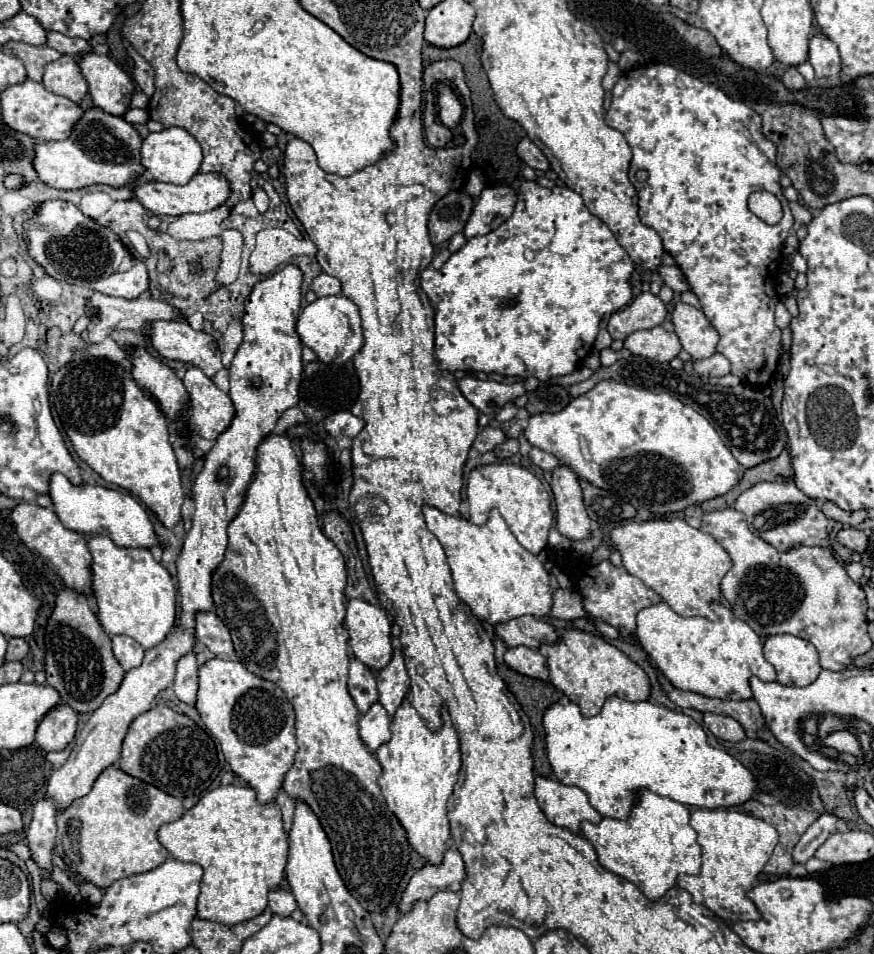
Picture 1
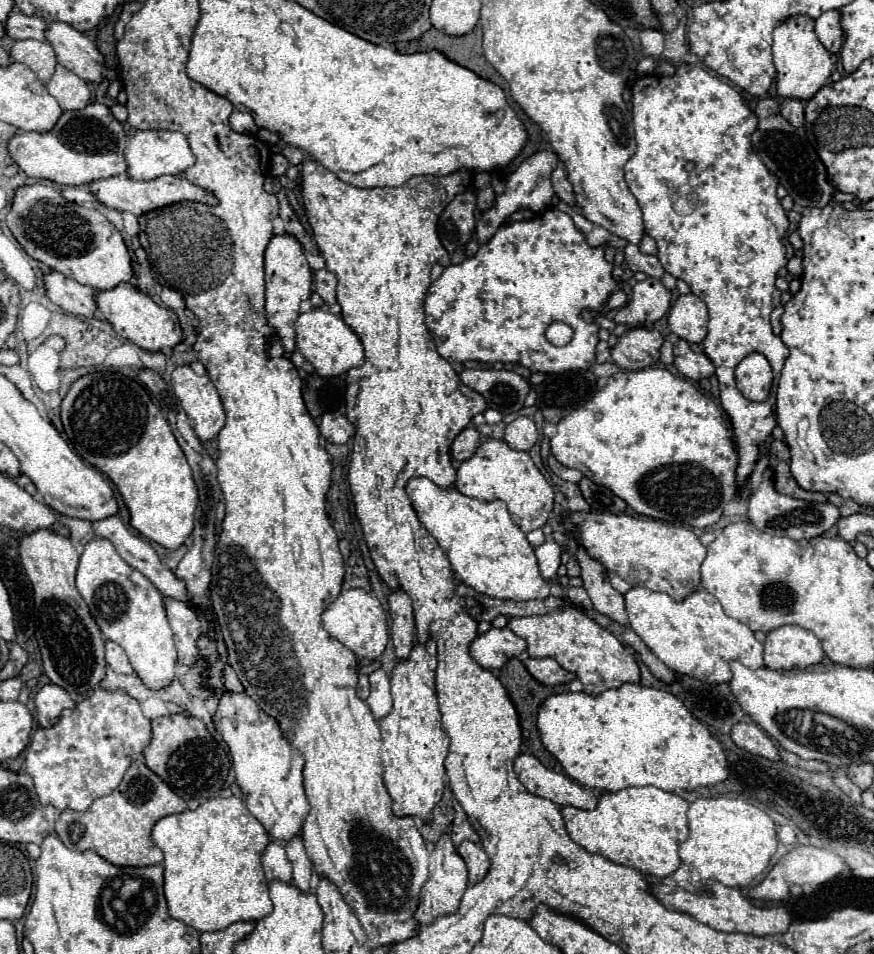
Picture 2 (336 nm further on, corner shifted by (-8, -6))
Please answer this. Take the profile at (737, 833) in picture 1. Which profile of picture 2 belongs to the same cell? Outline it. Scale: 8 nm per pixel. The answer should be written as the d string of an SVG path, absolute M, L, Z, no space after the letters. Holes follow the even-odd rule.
M700 798L692 802L688 808L688 830L688 838L678 844L682 864L672 876L676 886L688 892L698 892L698 884L706 880L746 888L766 870L778 846L772 818L740 798Z

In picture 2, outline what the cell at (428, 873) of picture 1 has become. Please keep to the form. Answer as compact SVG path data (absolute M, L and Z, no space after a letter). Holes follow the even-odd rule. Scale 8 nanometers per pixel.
M466 840L466 842L462 842L458 846L458 854L464 858L464 862L468 866L470 884L478 884L486 876L486 872L490 868L490 860L488 860L486 852L482 850L482 846Z

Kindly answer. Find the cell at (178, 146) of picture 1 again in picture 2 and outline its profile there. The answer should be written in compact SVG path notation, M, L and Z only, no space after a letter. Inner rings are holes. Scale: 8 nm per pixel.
M140 130L128 138L124 160L128 164L128 176L132 180L154 180L164 174L182 174L188 166L194 164L196 158L184 134L172 130Z

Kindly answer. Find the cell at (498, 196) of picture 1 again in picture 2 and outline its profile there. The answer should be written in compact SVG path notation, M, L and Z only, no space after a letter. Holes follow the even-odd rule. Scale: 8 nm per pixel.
M542 150L542 152L536 152L532 154L530 158L526 158L508 178L506 182L506 190L504 194L500 194L496 198L496 204L482 214L482 218L478 220L476 224L476 238L480 244L486 244L492 234L496 234L496 230L502 226L504 218L508 218L510 214L518 212L518 210L532 210L534 213L540 213L546 209L546 206L551 203L552 196L554 196L554 190L552 184L550 184L550 176L552 176L552 170L560 164L558 156L552 152L552 150Z

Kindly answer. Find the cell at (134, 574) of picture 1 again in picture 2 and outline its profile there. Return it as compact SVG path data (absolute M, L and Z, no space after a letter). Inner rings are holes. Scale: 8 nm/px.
M94 538L84 546L76 572L76 588L86 600L102 636L124 648L144 686L150 690L166 688L176 678L174 668L178 658L158 588L138 570L128 566L114 544L104 538Z

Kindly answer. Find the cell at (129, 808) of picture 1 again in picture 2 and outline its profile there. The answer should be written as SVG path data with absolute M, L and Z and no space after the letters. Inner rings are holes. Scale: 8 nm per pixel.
M136 760L124 774L118 788L92 802L84 812L64 810L56 820L56 834L72 850L94 850L116 866L152 866L162 864L164 856L152 842L152 826L168 816L186 810L186 802L174 794L142 760Z

